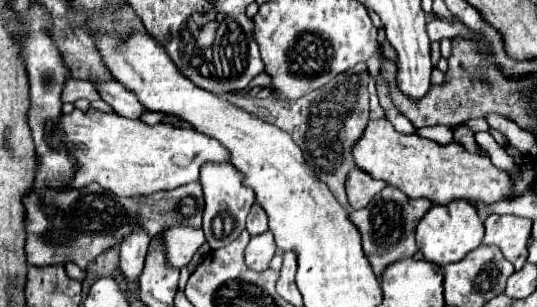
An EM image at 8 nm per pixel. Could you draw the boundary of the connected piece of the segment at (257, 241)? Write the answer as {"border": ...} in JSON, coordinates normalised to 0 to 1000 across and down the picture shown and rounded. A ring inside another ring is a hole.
{"border":[[[492,756],[484,769],[473,769],[466,782],[466,795],[458,801],[458,821],[454,821],[458,866],[477,879],[477,886],[495,879],[510,821],[514,821],[514,795],[510,795],[510,775],[507,775],[507,756]]]}

